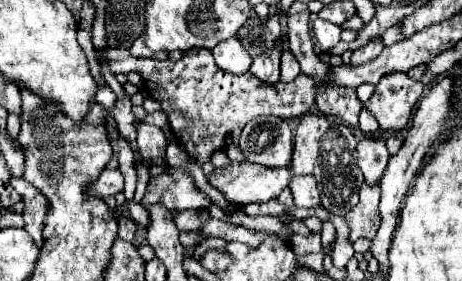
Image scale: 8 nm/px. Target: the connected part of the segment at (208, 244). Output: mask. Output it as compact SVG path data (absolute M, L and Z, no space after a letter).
M206 239L202 245L196 247L196 251L194 251L194 259L200 261L202 253L206 253L206 251L210 251L210 249L222 249L224 245L226 245L224 239Z

